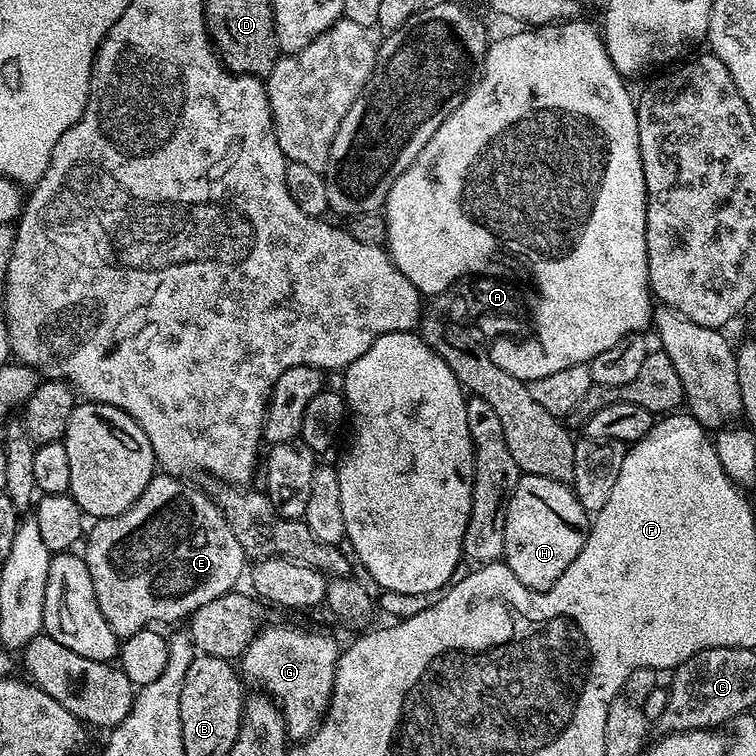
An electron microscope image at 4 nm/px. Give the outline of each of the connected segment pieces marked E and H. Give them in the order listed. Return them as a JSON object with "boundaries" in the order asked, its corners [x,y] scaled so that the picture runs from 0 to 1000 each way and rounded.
{"boundaries":[[[[208,627],[201,631],[201,636],[196,639],[193,648],[188,648],[184,659],[167,675],[161,675],[161,680],[151,680],[139,688],[128,687],[123,692],[127,694],[123,698],[120,694],[115,700],[114,713],[108,720],[108,734],[114,749],[119,754],[119,765],[124,770],[124,786],[130,791],[130,802],[140,816],[140,823],[146,823],[146,833],[151,833],[151,839],[156,844],[171,841],[197,828],[217,828],[212,825],[228,825],[231,820],[238,819],[242,821],[250,812],[259,810],[262,802],[272,802],[272,796],[283,796],[283,791],[308,782],[316,774],[312,771],[316,770],[317,761],[321,757],[324,761],[325,737],[323,729],[320,722],[315,722],[315,712],[310,712],[310,701],[304,701],[299,685],[291,679],[291,672],[282,664],[274,649],[263,651],[262,647],[253,646],[251,642],[243,639],[249,638],[221,627]]],[[[689,628],[668,669],[665,745],[680,754],[680,765],[708,783],[720,783],[765,738],[778,710],[780,679],[765,664],[747,636],[721,630]]]]}

